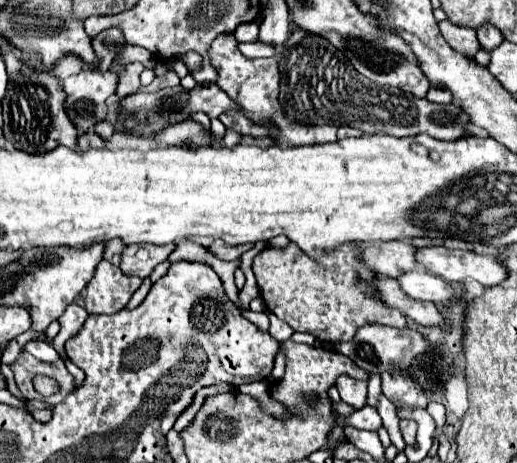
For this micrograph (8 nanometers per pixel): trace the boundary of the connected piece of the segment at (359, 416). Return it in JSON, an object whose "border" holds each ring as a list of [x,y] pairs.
{"border":[[[363,406],[361,410],[355,410],[351,416],[333,416],[337,426],[359,426],[363,430],[379,430],[381,418],[373,406]]]}

